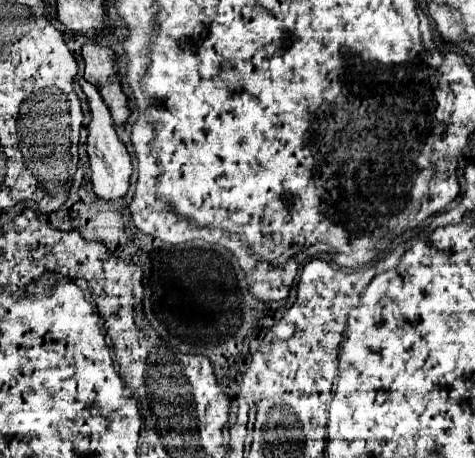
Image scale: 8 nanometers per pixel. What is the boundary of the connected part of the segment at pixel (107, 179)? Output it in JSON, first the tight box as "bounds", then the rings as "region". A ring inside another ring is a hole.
{"bounds":[77,78,131,200],"region":[[[77,78],[77,84],[81,86],[83,94],[87,96],[87,104],[89,104],[89,110],[91,110],[91,122],[87,126],[87,142],[85,142],[85,148],[87,148],[87,154],[89,154],[89,164],[91,164],[91,182],[93,182],[93,190],[99,198],[105,198],[105,200],[113,200],[113,198],[121,198],[125,196],[127,188],[129,188],[129,178],[131,178],[131,158],[129,158],[129,152],[125,148],[125,144],[119,140],[117,132],[115,132],[115,122],[111,118],[111,112],[109,108],[105,106],[99,90],[85,82],[83,78]]]}

